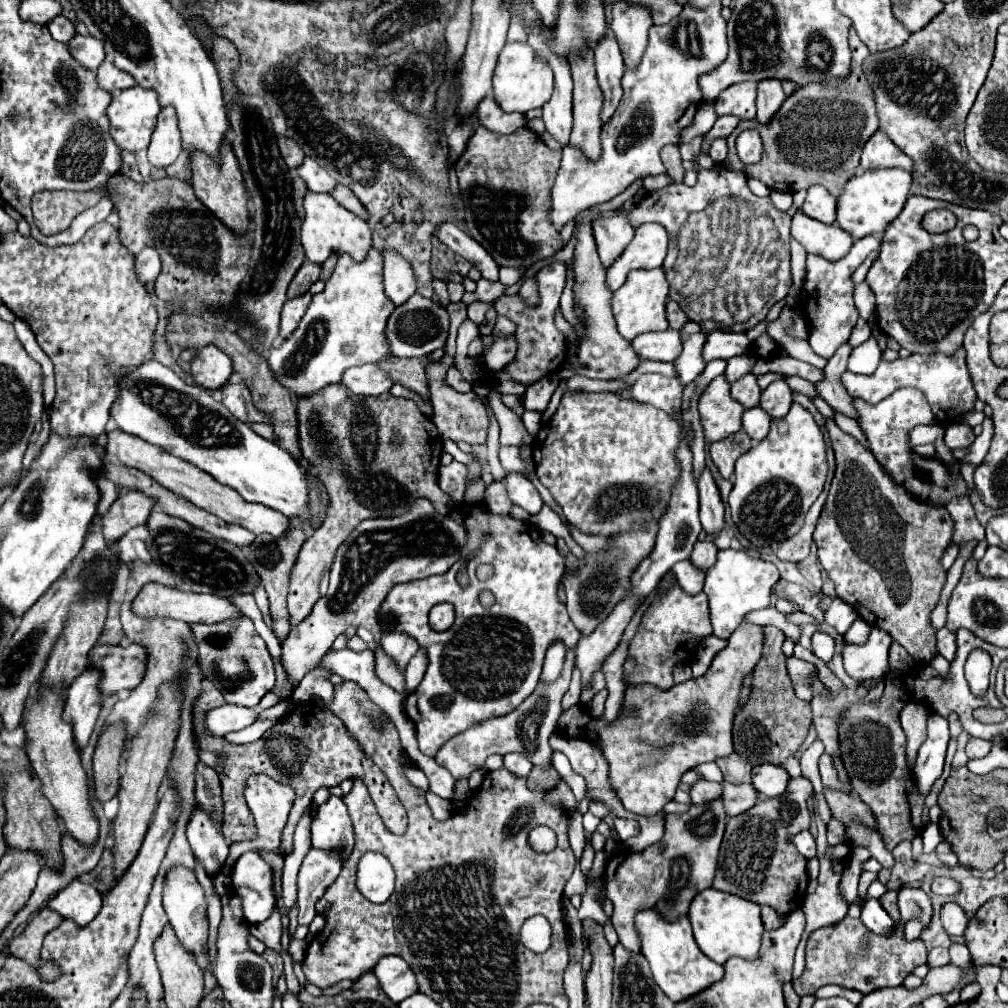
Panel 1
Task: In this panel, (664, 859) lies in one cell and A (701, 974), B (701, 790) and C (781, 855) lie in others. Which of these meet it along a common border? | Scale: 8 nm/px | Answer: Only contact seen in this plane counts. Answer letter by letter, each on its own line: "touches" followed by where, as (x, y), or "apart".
A: touches (656, 913)
B: touches (705, 802)
C: touches (719, 851)

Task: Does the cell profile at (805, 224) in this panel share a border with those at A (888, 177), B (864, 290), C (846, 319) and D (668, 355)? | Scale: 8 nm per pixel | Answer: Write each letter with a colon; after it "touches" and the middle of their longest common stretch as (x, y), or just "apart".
A: touches (845, 230)
B: apart
C: touches (834, 259)
D: apart

